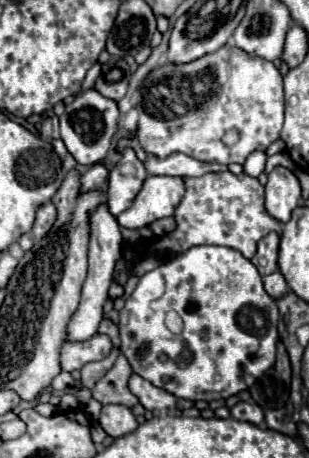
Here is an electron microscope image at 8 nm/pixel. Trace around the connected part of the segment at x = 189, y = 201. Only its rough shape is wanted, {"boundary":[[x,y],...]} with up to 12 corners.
{"boundary":[[186,177],[176,229],[148,243],[142,275],[194,245],[246,259],[280,221],[258,179]]}

